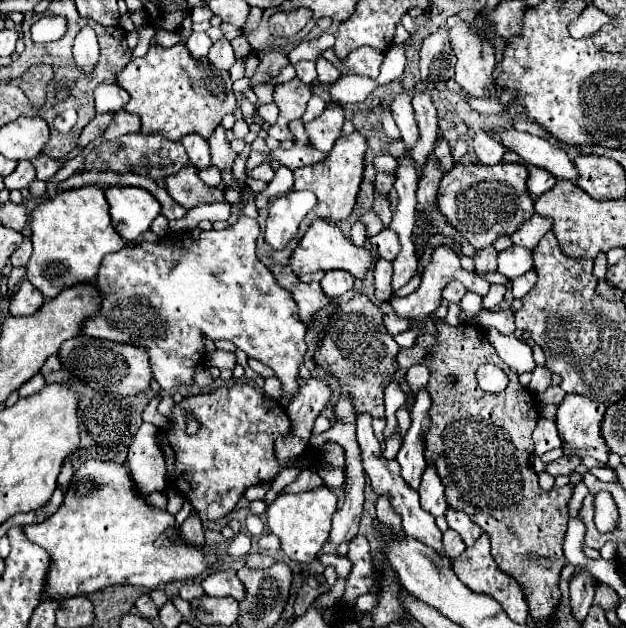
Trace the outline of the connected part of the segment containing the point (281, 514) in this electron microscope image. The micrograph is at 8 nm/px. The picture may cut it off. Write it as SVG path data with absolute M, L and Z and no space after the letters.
M320 485L312 491L298 493L298 495L280 493L272 503L268 503L266 523L268 529L280 539L280 547L290 559L300 563L310 563L312 559L316 559L318 551L328 539L334 511L336 511L336 493L330 487Z

